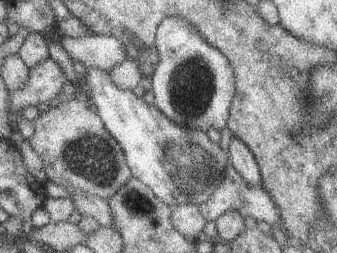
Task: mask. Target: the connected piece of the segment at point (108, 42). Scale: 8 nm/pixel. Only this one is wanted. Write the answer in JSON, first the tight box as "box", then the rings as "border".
{"box":[60,35,132,71],"border":[[[90,35],[78,39],[60,37],[60,45],[74,61],[80,61],[84,67],[94,67],[102,71],[110,71],[132,53],[118,37],[106,35]]]}

